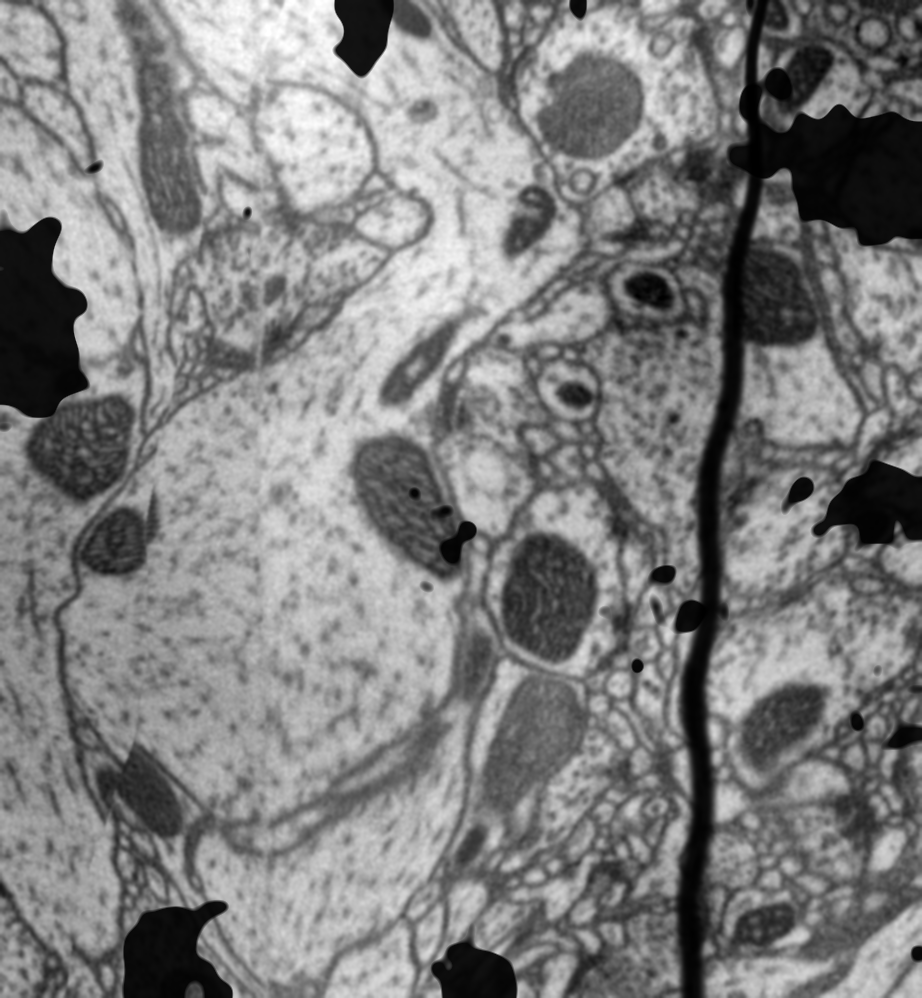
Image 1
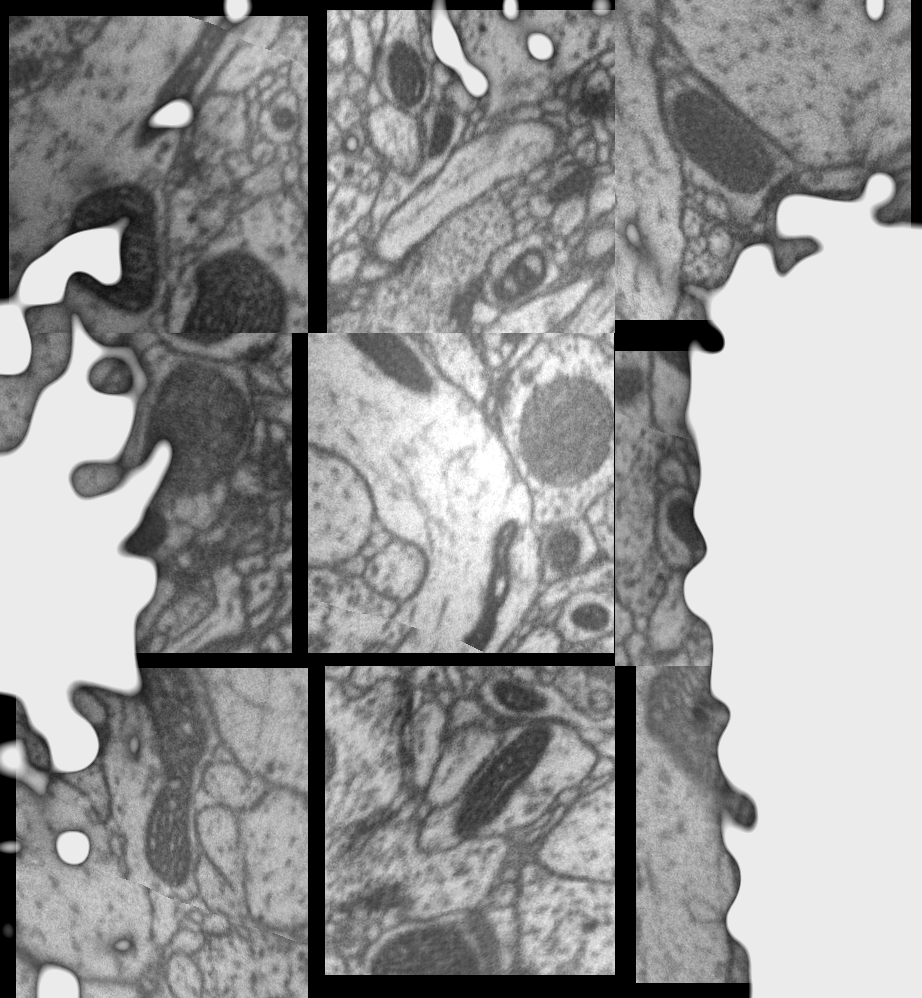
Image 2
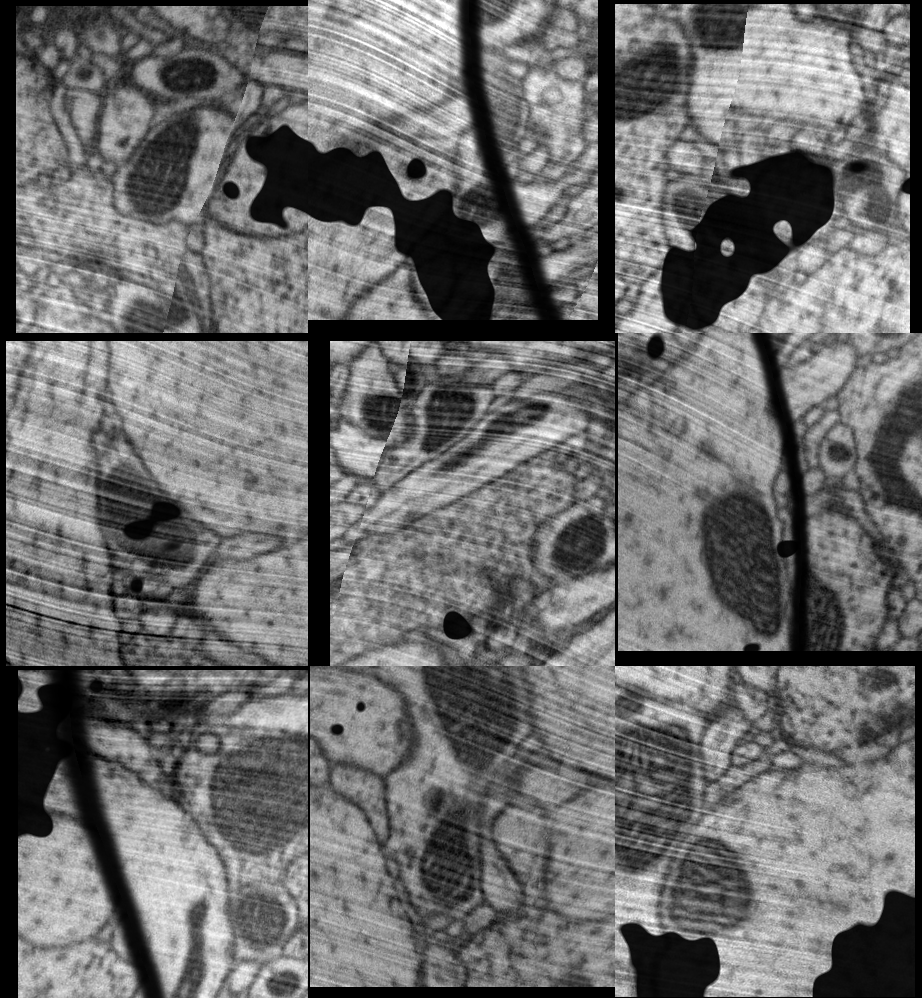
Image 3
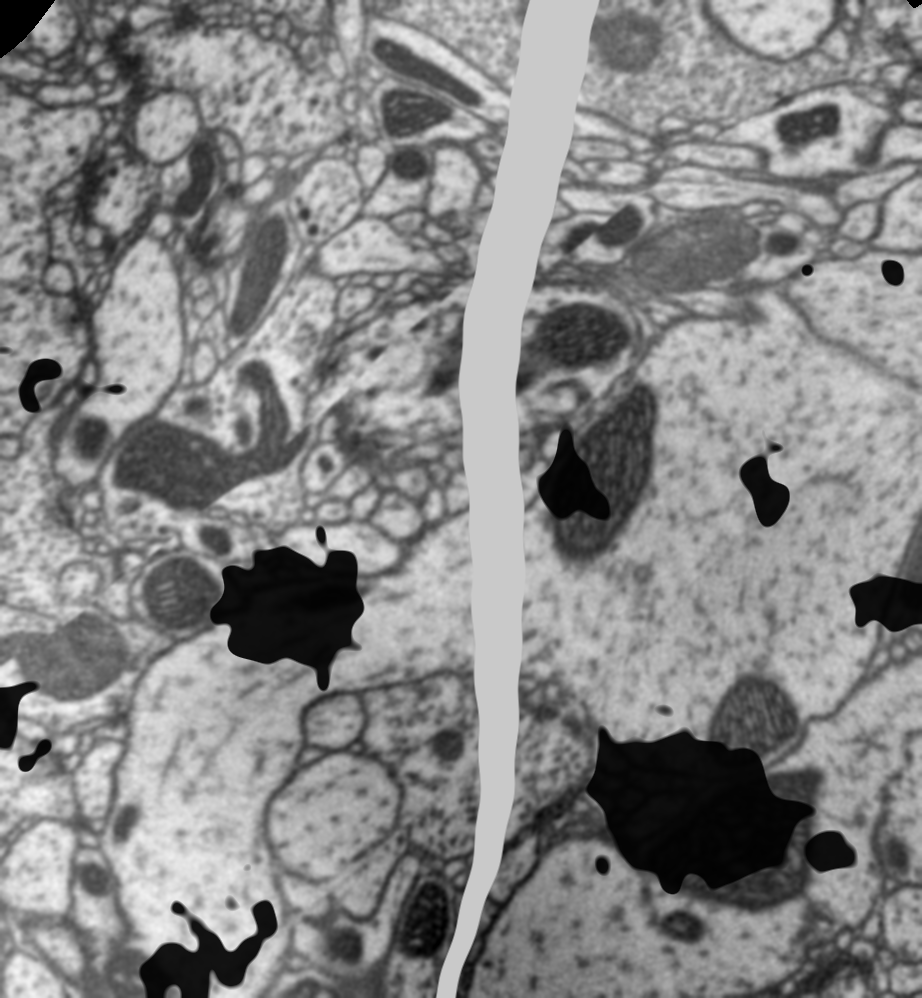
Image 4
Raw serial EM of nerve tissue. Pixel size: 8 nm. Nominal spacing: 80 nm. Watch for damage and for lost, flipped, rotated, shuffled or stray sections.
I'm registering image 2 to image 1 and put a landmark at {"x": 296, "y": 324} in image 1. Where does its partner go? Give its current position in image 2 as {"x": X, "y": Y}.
{"x": 32, "y": 65}

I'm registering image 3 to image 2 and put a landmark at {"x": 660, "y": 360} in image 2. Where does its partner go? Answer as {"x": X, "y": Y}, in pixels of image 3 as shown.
{"x": 691, "y": 54}

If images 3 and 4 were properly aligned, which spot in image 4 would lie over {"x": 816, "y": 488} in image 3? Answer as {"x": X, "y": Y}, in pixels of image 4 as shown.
{"x": 372, "y": 450}

